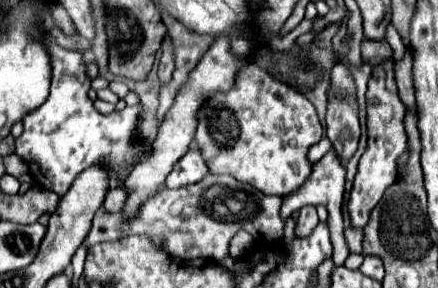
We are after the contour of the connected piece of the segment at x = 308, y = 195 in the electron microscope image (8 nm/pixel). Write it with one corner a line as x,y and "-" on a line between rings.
330,151
328,155
324,155
314,167
312,167
312,173
310,177
304,181
304,185
294,191
292,195
286,195
284,197
284,203
282,203
282,215
284,219
288,215
292,215
292,207
304,207
304,205
324,205
328,209
328,227
330,231
330,237
332,237
332,247
334,247
334,253
332,253
332,261
334,261
334,267
340,267
344,265
346,257
350,255
348,251
348,245
346,245
346,239
344,239
344,221
342,221
342,201
344,201
344,181
346,181
346,169
340,167
340,161
336,159
336,153

